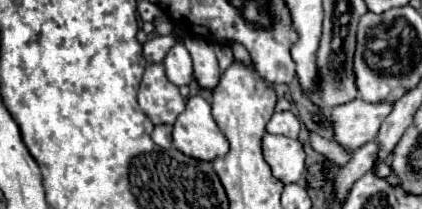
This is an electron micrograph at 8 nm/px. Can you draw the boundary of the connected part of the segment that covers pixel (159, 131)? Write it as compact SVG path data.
M157 125L151 133L151 139L159 145L159 147L171 147L171 125Z

